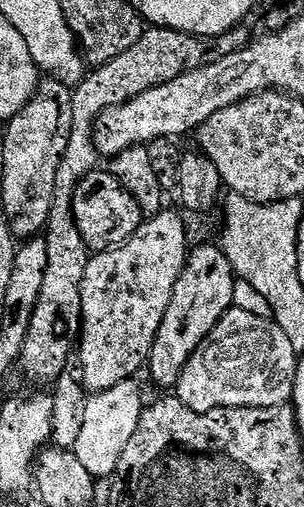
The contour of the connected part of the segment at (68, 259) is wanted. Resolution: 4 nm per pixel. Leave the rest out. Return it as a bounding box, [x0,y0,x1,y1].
[19,27,253,381]

